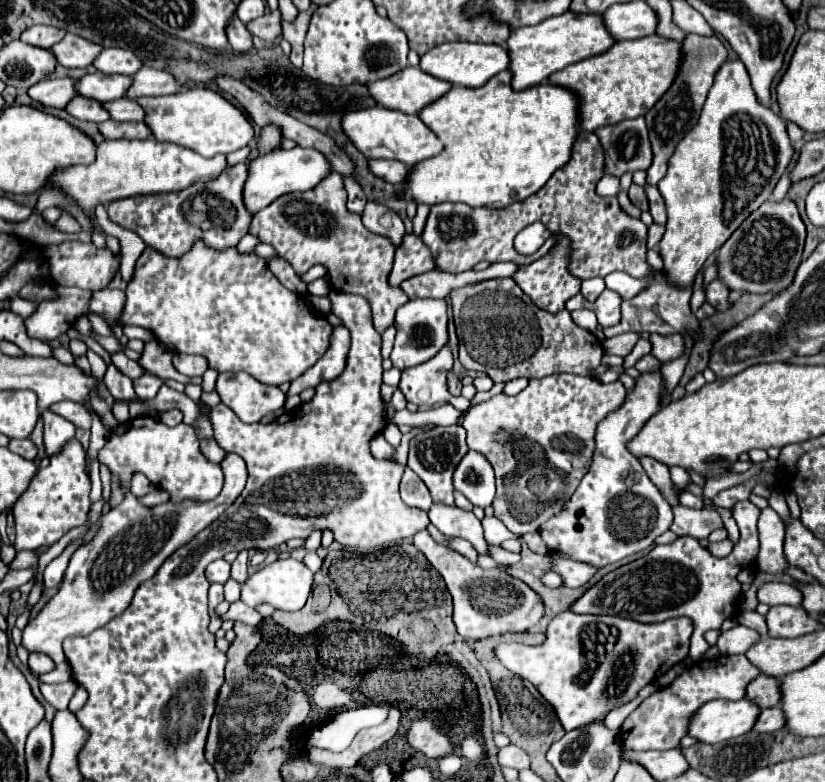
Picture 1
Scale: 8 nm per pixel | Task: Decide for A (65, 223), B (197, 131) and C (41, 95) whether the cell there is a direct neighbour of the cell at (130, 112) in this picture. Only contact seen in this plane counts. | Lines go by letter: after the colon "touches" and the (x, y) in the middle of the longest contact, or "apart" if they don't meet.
A: apart
B: touches (144, 111)
C: apart

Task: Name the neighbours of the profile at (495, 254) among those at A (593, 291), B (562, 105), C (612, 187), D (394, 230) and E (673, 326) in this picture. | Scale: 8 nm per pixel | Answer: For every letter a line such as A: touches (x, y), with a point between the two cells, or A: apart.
A: touches (593, 277)
B: touches (517, 201)
C: touches (598, 194)
D: apart
E: touches (657, 279)

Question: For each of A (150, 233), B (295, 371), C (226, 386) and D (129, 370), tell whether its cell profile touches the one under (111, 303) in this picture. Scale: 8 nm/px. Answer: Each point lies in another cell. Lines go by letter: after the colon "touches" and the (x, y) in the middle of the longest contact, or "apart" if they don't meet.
A: apart
B: touches (122, 308)
C: apart
D: apart

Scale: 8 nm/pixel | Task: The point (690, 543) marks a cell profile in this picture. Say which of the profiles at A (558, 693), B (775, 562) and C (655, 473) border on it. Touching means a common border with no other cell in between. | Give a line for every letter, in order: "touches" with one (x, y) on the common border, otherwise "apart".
A: touches (666, 620)
B: touches (757, 538)
C: apart

